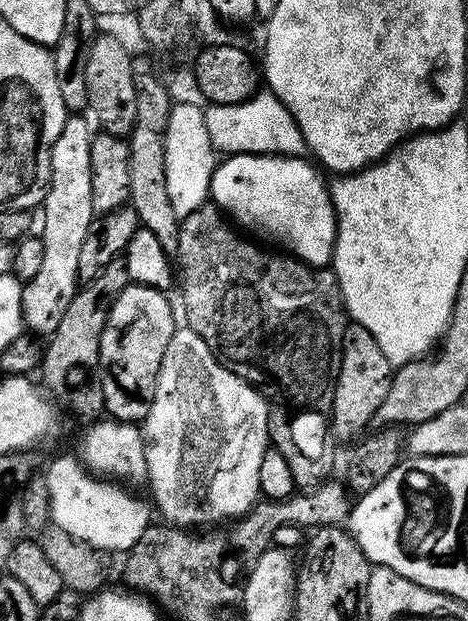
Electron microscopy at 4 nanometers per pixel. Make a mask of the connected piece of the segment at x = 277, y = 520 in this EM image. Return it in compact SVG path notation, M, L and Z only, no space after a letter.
M334 479L322 480L312 491L297 491L285 501L258 500L257 504L244 517L234 520L229 533L229 541L233 544L233 553L241 561L252 563L259 554L270 548L271 535L284 525L309 525L308 527L340 526L348 522L351 508L351 496Z

